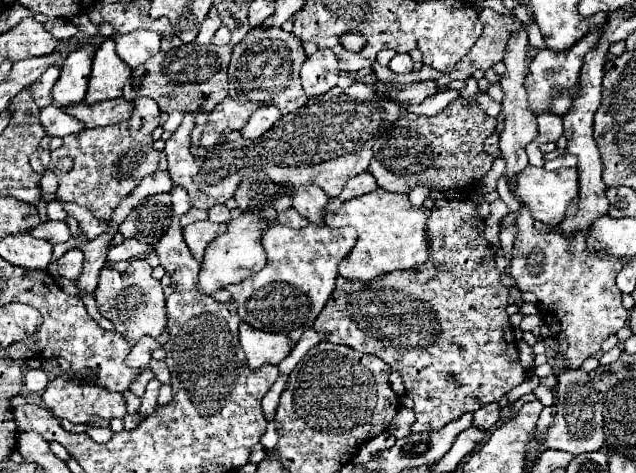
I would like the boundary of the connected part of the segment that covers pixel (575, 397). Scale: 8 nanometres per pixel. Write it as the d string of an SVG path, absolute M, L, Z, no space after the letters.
M565 369L557 375L557 393L555 393L555 417L551 427L545 433L543 449L561 449L573 455L597 451L603 447L603 415L599 407L599 397L591 387L587 373L577 369Z

